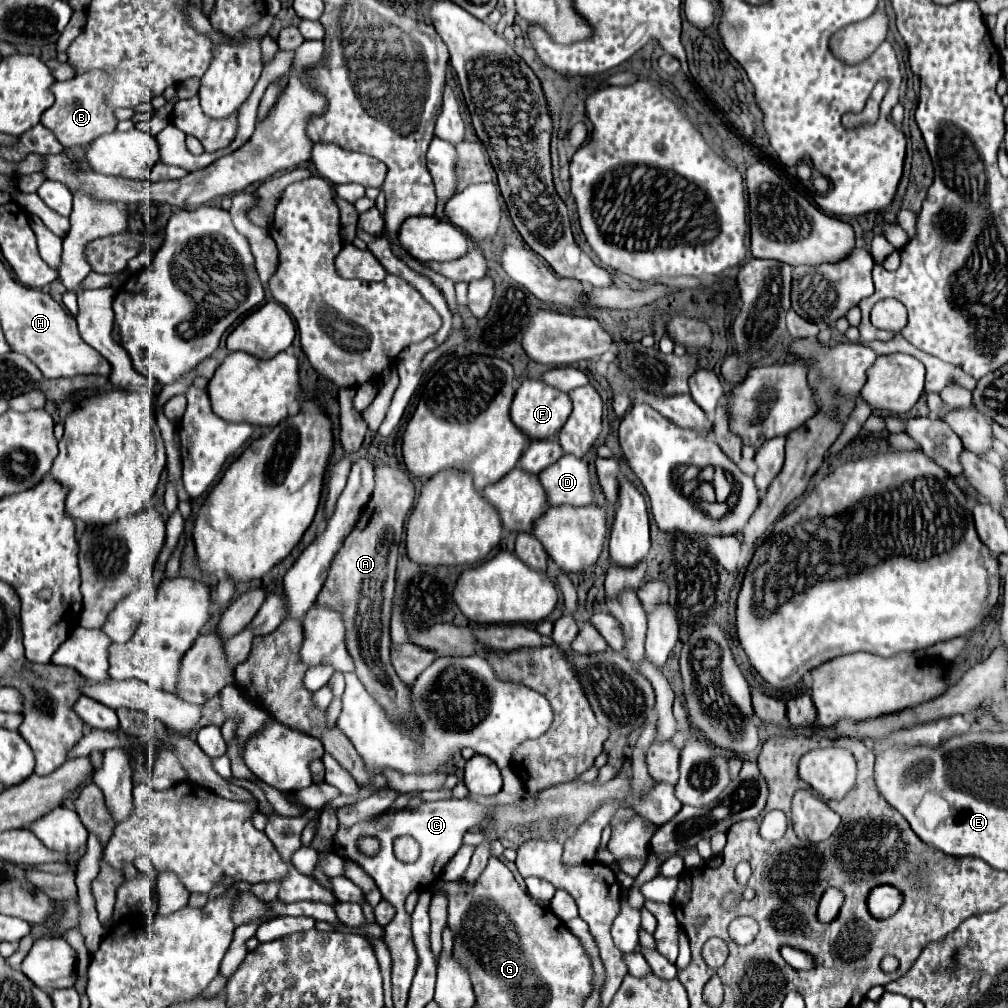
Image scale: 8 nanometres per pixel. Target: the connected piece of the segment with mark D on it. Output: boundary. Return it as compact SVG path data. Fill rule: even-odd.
M564 454L552 468L538 474L550 506L592 504L592 482L588 464L572 454Z

